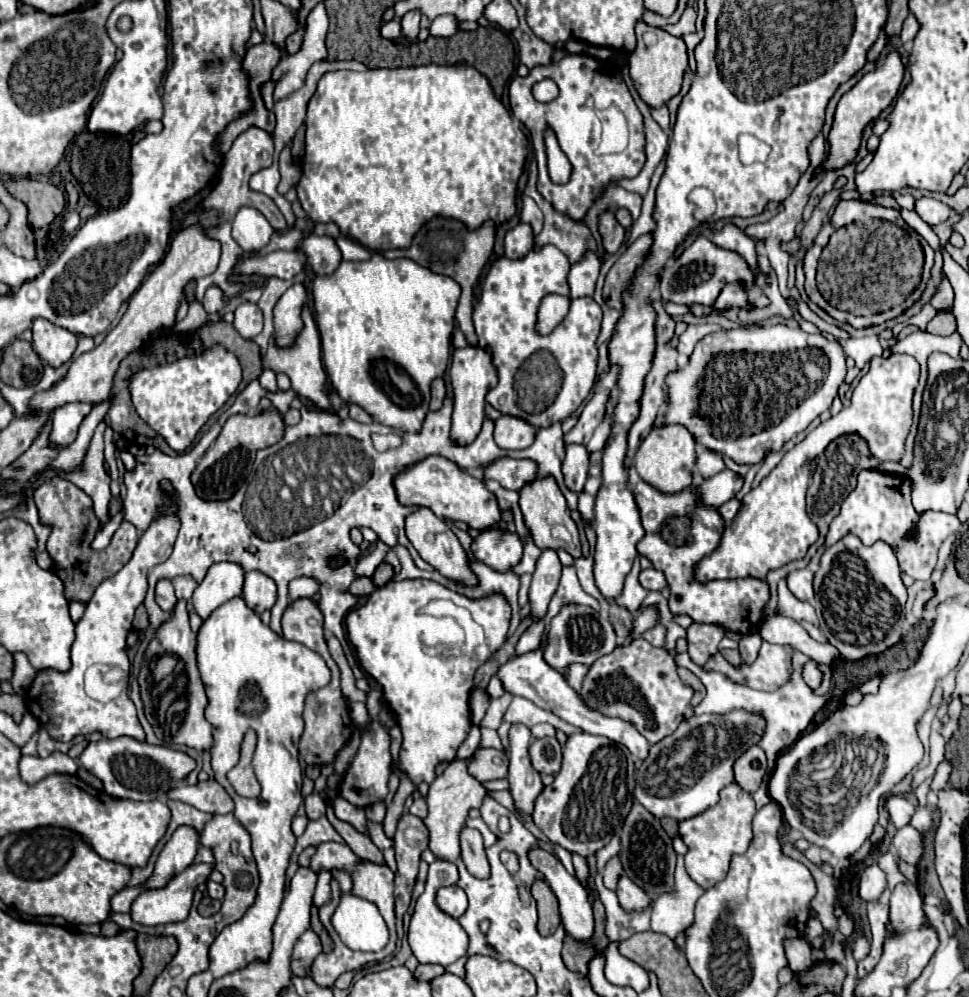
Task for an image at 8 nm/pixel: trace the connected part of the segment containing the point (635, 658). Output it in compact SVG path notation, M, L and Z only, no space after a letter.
M632 636L630 644L616 646L614 652L600 656L578 690L578 696L590 710L632 722L650 744L664 740L678 728L690 708L692 694L694 690L680 682L674 658L664 648L648 644L642 636Z

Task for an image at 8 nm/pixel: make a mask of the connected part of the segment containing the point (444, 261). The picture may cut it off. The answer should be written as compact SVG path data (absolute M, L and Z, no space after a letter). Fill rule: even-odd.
M434 216L414 234L410 248L406 248L406 250L386 250L384 252L386 258L414 260L416 264L432 270L434 274L444 274L444 276L448 276L448 278L452 278L460 284L462 294L460 294L460 300L458 300L455 322L464 332L468 344L478 344L478 338L476 338L474 326L472 326L472 310L474 310L472 290L479 282L478 278L482 274L482 268L490 260L490 254L492 254L492 248L494 248L494 234L496 234L496 224L492 220L486 220L476 230L468 230L460 220Z

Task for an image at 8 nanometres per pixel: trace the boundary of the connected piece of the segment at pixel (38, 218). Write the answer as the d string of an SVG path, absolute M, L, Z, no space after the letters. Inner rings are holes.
M18 178L6 180L6 186L12 196L20 198L28 206L28 222L32 228L50 224L64 210L64 196L54 184Z

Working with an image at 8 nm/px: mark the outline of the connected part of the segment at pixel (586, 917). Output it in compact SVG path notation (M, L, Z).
M540 848L540 850L532 850L532 852L530 852L530 862L532 862L534 868L538 868L538 870L544 874L548 886L550 886L552 892L556 894L558 904L560 904L562 926L564 926L566 934L568 934L570 938L578 940L578 942L584 942L584 944L590 944L590 946L592 946L592 938L594 938L594 916L592 916L592 906L590 906L590 902L588 902L586 890L580 886L580 882L578 882L574 876L570 876L570 874L566 872L566 868L564 868L550 852L546 852L546 850L542 850L542 848Z

